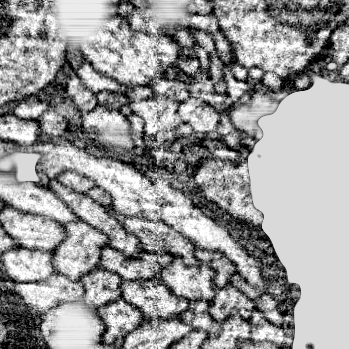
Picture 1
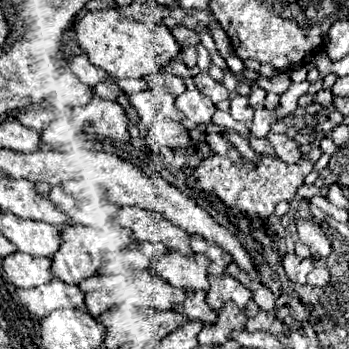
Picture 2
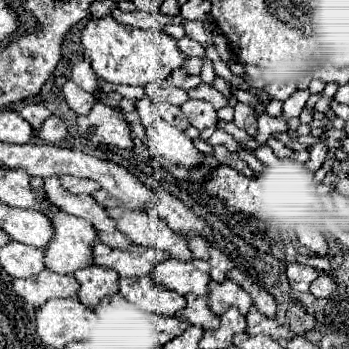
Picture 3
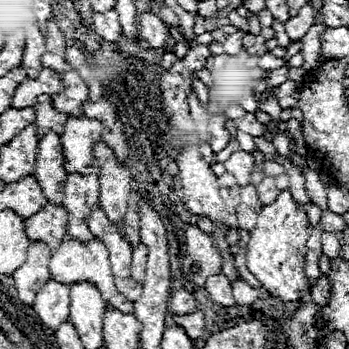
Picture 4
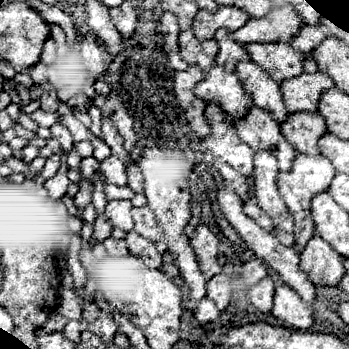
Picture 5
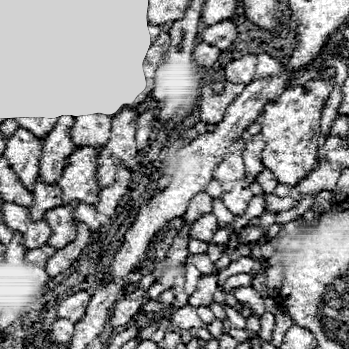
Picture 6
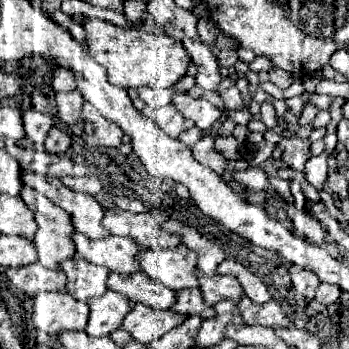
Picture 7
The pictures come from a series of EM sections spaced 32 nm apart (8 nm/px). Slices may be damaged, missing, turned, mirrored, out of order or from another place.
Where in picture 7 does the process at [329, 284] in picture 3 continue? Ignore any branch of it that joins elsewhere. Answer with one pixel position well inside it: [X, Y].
[327, 293]

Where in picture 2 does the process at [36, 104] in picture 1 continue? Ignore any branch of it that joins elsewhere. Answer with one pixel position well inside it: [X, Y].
[39, 119]

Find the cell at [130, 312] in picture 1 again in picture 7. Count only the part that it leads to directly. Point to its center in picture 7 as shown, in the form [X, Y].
[108, 313]

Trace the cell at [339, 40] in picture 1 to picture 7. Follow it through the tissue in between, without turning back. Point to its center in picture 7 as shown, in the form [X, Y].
[343, 61]

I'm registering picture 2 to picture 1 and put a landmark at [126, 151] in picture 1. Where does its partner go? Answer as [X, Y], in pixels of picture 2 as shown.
[123, 143]

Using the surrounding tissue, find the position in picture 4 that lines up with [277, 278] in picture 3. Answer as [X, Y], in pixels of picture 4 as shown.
[101, 48]

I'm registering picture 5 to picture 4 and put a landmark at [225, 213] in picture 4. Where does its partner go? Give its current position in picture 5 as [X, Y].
[162, 237]

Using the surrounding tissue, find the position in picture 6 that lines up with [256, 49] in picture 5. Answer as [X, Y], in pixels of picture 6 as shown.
[25, 179]

